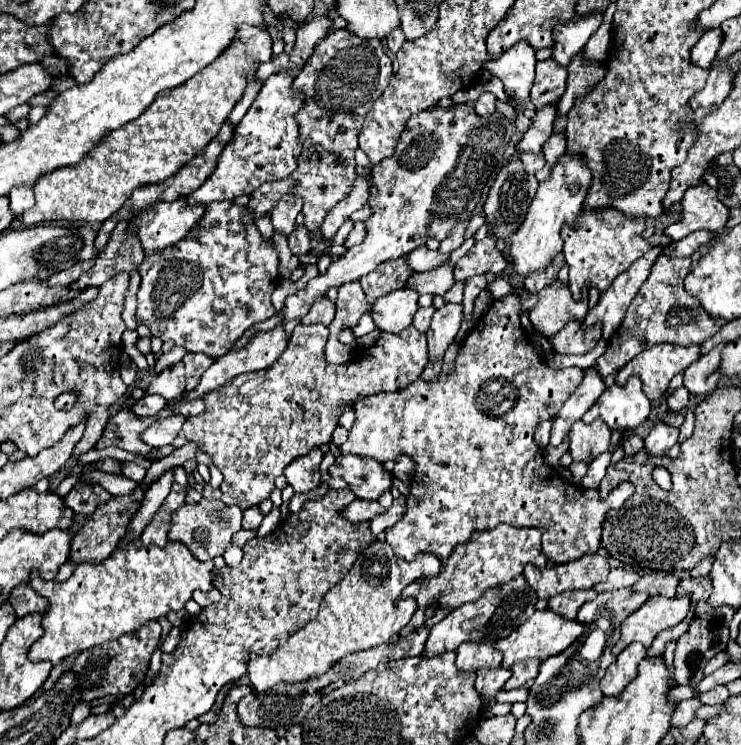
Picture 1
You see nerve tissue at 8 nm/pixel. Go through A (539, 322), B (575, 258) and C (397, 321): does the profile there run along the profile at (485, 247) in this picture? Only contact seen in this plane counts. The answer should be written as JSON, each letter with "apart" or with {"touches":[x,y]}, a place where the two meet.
{"A":"apart","B":"apart","C":"apart"}

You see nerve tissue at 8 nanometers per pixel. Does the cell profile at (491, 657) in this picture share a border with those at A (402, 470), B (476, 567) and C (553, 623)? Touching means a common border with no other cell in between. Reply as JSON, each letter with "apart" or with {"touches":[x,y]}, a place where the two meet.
{"A":"apart","B":"apart","C":{"touches":[500,652]}}

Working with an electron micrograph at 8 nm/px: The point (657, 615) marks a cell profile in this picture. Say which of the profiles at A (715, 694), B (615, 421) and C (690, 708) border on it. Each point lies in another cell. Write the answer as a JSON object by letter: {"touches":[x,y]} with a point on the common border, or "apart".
{"A":"apart","B":"apart","C":"apart"}

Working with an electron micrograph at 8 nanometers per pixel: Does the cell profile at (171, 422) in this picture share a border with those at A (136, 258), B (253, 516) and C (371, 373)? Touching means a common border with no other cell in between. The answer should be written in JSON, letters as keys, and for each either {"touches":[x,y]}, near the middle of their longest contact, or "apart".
{"A":"apart","B":"apart","C":{"touches":[178,431]}}

